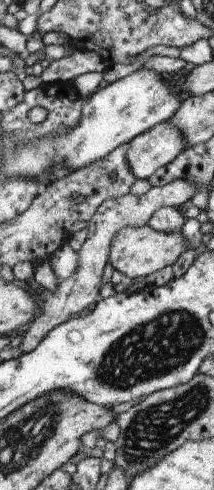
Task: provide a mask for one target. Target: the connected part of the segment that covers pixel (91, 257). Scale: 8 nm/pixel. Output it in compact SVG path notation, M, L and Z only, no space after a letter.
M179 179L165 186L152 186L145 195L126 194L119 198L110 198L103 201L95 216L88 223L87 239L78 252L79 265L75 273L67 279L57 279L57 289L53 293L41 287L36 281L31 283L31 289L33 289L33 293L38 297L41 305L41 313L25 329L25 337L17 347L21 353L31 353L51 329L67 322L72 317L79 316L81 311L92 308L99 301L100 288L102 287L101 277L103 277L103 271L108 263L111 241L121 229L143 227L143 225L149 224L151 217L155 215L155 211L166 206L183 209L195 193L197 193L197 189L191 183Z

